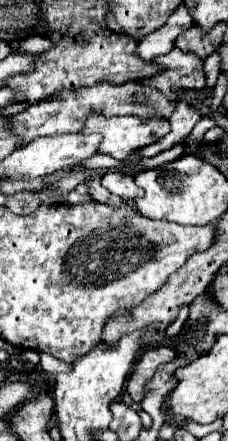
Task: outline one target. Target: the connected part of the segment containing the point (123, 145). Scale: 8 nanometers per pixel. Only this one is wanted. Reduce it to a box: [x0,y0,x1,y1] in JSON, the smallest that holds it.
[81,116,169,162]

